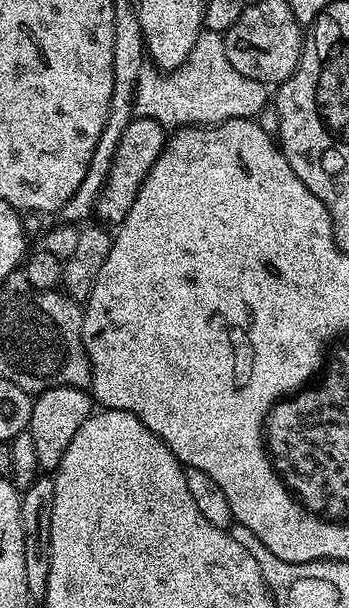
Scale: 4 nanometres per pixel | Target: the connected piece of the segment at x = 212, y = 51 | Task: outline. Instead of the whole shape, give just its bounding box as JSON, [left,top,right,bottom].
[136,31,270,130]

